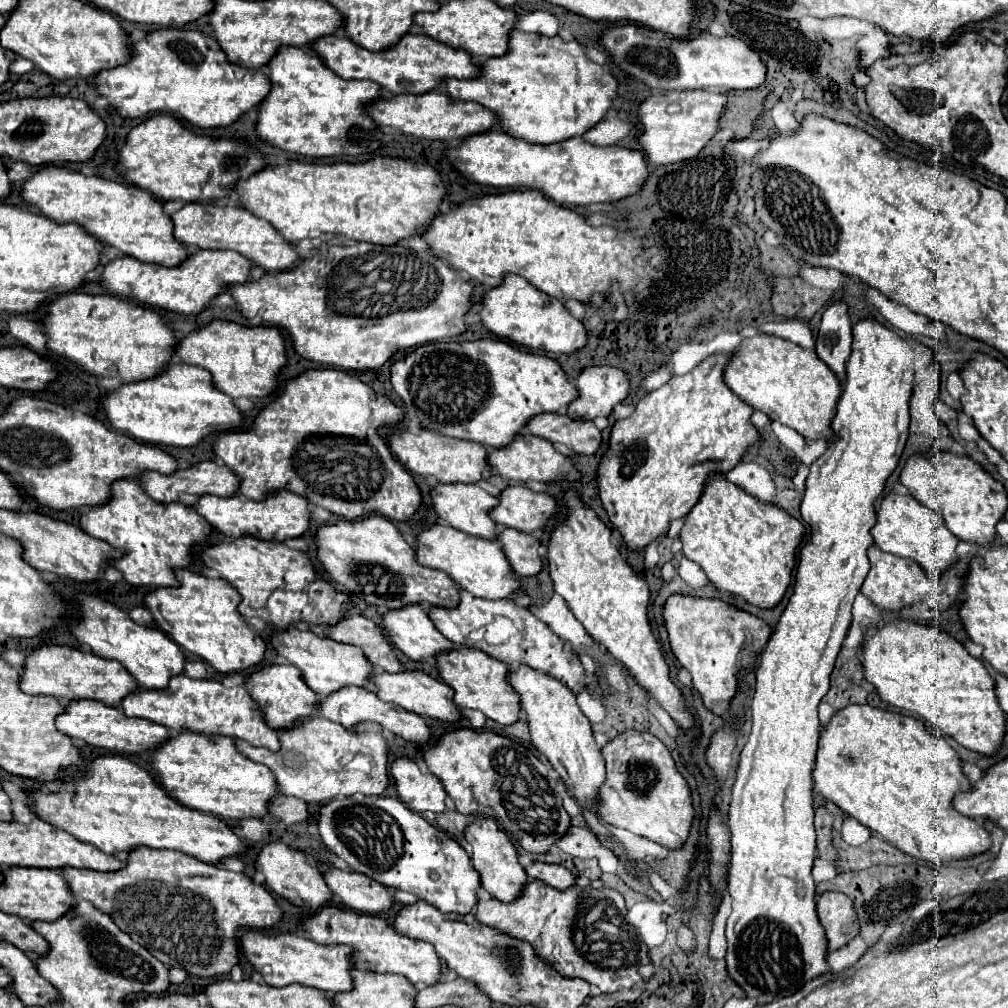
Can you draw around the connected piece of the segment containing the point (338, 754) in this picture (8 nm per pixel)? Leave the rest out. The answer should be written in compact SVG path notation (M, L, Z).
M313 716L313 720L305 720L297 728L289 728L289 732L279 732L279 740L281 750L277 752L253 748L243 740L235 740L235 746L249 760L265 764L277 776L277 786L285 796L323 804L339 794L351 796L361 792L379 796L387 786L387 744L379 724L365 722L353 728L341 728L341 724L333 724L323 716Z

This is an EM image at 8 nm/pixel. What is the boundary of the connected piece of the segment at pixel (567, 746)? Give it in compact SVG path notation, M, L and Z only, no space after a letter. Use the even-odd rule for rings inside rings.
M517 668L507 674L509 684L521 696L521 708L527 714L527 724L531 730L533 746L547 756L553 768L559 772L563 782L573 788L573 794L583 802L587 808L597 796L597 790L605 782L605 762L601 750L593 740L591 722L581 712L577 704L577 696L565 688L559 680L545 676L545 672L533 672L533 668Z

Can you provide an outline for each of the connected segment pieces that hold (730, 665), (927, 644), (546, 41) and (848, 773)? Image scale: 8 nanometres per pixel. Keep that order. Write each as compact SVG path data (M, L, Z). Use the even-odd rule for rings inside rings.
M671 594L663 606L663 622L669 634L671 650L685 670L693 676L705 706L719 716L727 716L729 700L737 692L737 674L749 668L769 640L769 626L719 598L699 598L689 594Z
M903 618L885 622L881 628L877 628L875 634L869 634L865 638L861 648L861 664L863 664L865 680L875 686L883 702L929 720L937 730L949 734L969 750L981 754L993 754L999 748L1001 738L1005 734L1005 712L1001 710L997 696L993 692L995 680L985 668L985 664L973 658L961 646L961 642L949 636L943 628L917 624Z
M515 28L509 34L509 50L503 56L489 58L487 62L479 64L479 70L479 76L475 76L473 80L443 80L441 88L453 98L475 100L483 104L497 114L503 132L537 144L553 144L581 136L593 124L603 120L605 112L611 108L613 98L617 96L617 82L613 74L607 68L591 62L579 42L563 40L561 36L531 34Z
M851 704L835 712L829 724L819 732L819 748L813 766L813 790L915 858L941 864L943 860L981 854L991 846L989 834L983 826L967 816L961 816L951 806L953 796L969 788L971 782L961 772L957 752L943 738L929 734L925 724L913 716L879 710L867 704Z

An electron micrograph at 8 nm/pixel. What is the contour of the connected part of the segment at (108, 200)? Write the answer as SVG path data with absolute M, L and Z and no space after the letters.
M41 166L23 182L21 198L55 222L75 222L99 242L121 250L125 256L161 266L177 266L185 260L187 250L173 238L173 224L163 214L161 204L141 188L105 180L99 176L83 176L63 166Z

